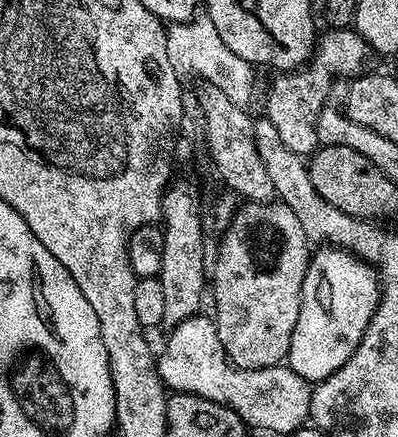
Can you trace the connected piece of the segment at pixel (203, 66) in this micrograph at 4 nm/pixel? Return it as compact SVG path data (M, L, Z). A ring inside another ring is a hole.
M194 17L188 23L175 23L166 30L167 53L171 61L182 72L190 71L198 75L208 86L221 90L231 101L245 105L253 95L254 64L243 61L243 57L235 57L227 45L223 45L223 37L219 37L219 29L207 17Z

